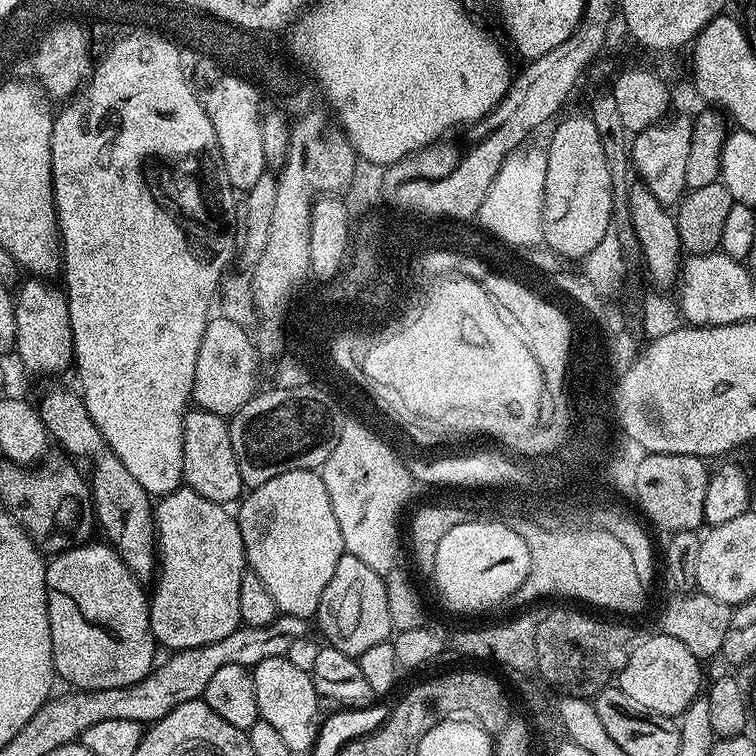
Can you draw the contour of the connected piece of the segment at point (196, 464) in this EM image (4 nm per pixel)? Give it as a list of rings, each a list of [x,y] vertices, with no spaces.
[[[193,407],[184,414],[184,478],[183,483],[202,498],[228,506],[241,499],[245,491],[238,462],[234,458],[234,446],[230,446],[228,420],[223,416]]]

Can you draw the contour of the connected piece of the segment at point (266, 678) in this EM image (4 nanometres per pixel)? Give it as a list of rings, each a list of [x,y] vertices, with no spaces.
[[[275,656],[266,658],[266,662],[258,662],[251,669],[251,674],[254,678],[254,698],[258,698],[260,719],[274,726],[274,731],[284,739],[286,746],[290,746],[293,754],[311,753],[318,731],[318,697],[310,673],[298,670],[298,666],[294,666],[294,662],[290,662],[287,656]]]

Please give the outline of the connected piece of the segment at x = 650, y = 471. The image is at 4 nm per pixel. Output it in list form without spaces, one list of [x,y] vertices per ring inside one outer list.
[[[651,454],[641,455],[641,460],[634,465],[637,474],[637,488],[634,495],[635,502],[640,503],[640,508],[660,528],[665,528],[665,533],[694,532],[704,524],[704,507],[706,506],[706,486],[710,475],[705,461],[699,456],[686,454]]]

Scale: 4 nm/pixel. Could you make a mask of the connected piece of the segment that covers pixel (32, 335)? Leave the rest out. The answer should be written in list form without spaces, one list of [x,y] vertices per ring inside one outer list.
[[[28,278],[14,292],[16,305],[16,347],[14,352],[15,355],[20,355],[21,362],[30,371],[37,372],[40,376],[52,376],[55,372],[64,372],[68,367],[71,369],[74,364],[68,297],[57,285],[56,288],[47,279]]]

